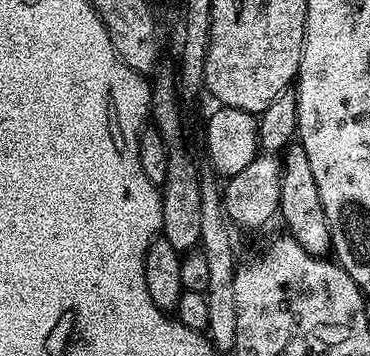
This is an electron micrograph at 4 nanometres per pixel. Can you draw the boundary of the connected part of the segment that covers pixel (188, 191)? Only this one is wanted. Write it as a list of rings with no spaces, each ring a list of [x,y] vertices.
[[[159,71],[152,80],[152,95],[150,106],[152,109],[152,124],[158,129],[158,132],[164,138],[167,148],[170,149],[168,154],[168,178],[160,186],[160,195],[162,197],[162,231],[161,235],[179,254],[193,252],[199,247],[201,242],[201,215],[200,215],[200,186],[197,185],[196,164],[190,161],[190,156],[186,153],[186,144],[182,141],[182,108],[180,103],[179,90],[176,87],[176,76],[173,71]]]

